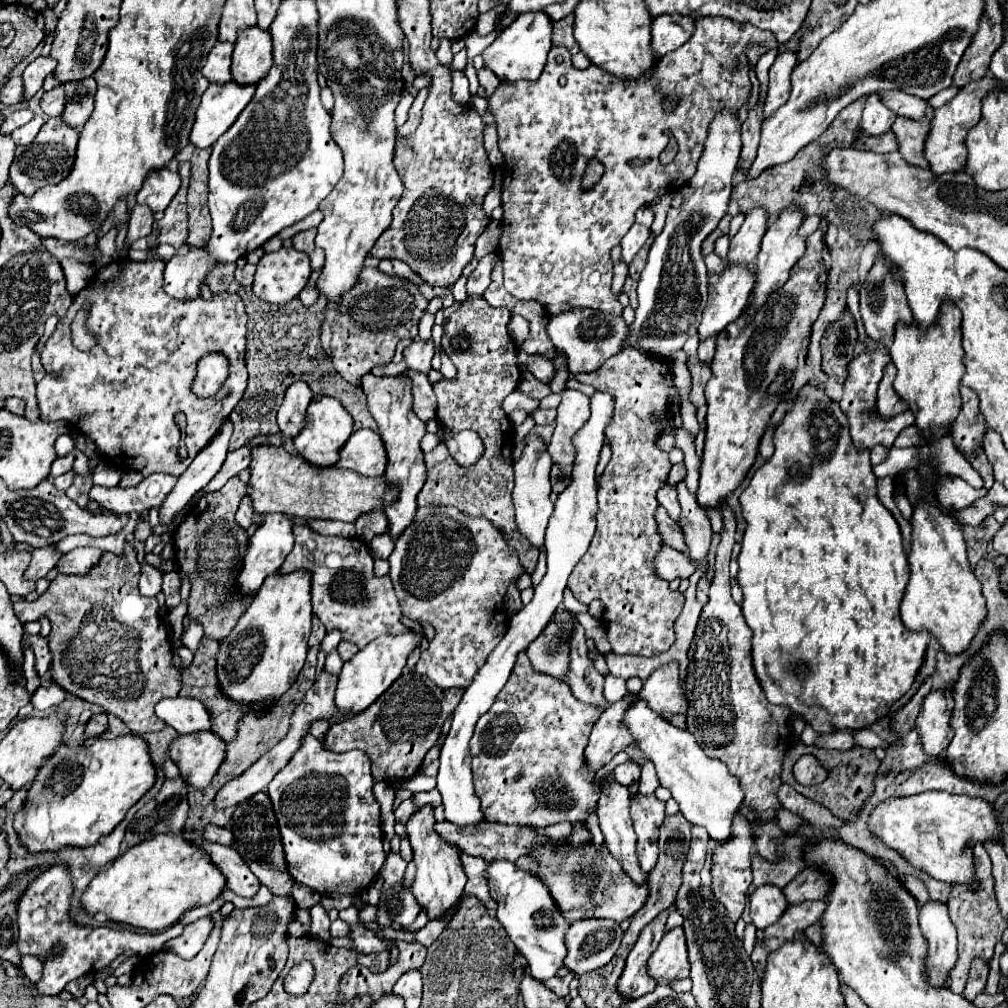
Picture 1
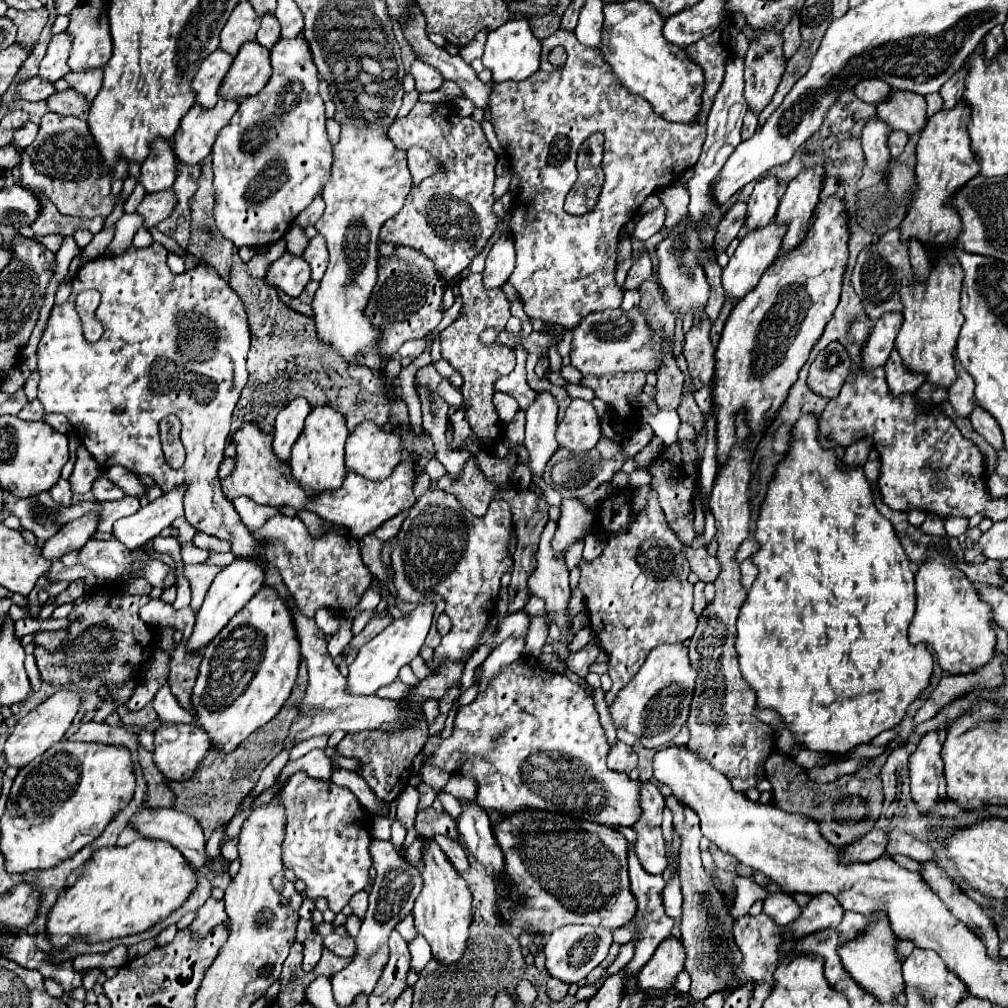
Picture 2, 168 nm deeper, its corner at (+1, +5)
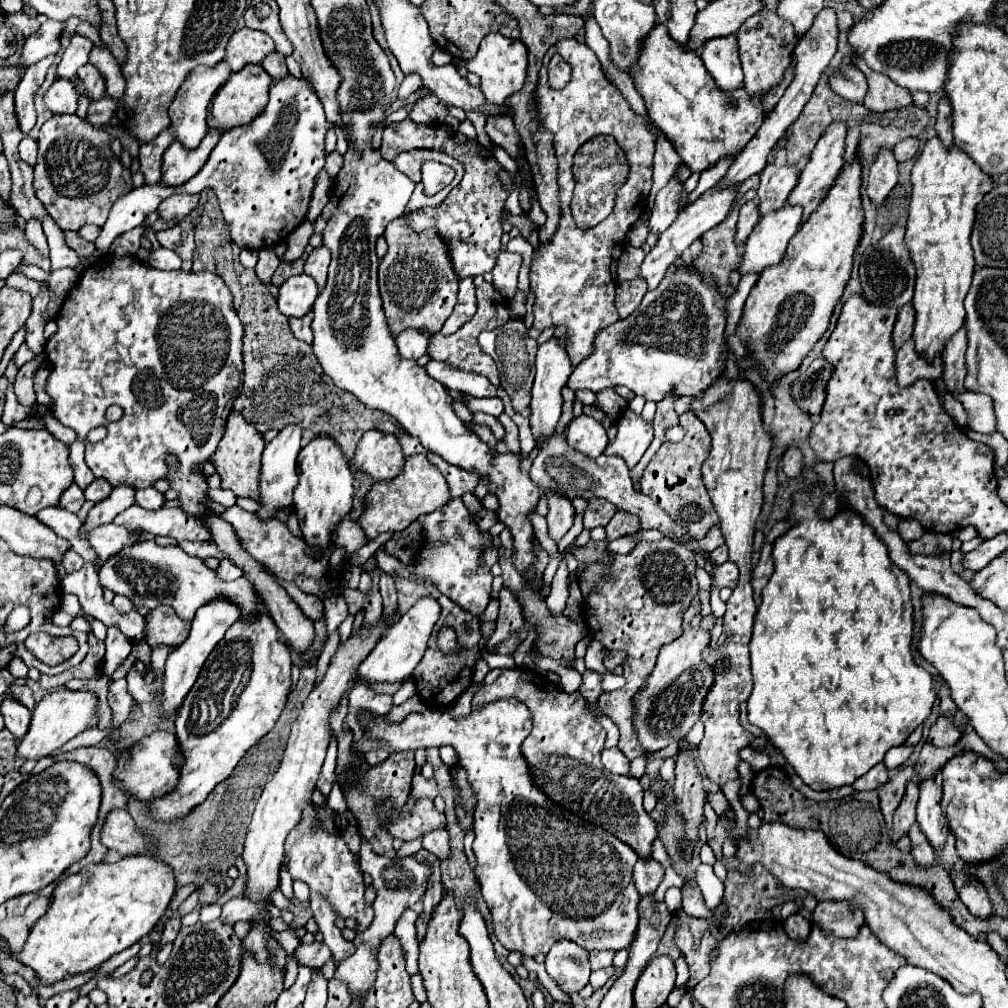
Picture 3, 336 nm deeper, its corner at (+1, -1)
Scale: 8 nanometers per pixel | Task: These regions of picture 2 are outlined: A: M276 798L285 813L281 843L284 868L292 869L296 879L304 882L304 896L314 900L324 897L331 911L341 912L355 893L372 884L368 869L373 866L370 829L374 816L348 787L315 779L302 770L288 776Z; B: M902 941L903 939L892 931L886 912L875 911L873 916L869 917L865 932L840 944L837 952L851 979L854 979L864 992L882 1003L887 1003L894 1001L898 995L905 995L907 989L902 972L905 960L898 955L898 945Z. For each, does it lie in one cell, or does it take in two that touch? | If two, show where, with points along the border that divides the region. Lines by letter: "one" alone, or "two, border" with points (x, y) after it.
A: one
B: one

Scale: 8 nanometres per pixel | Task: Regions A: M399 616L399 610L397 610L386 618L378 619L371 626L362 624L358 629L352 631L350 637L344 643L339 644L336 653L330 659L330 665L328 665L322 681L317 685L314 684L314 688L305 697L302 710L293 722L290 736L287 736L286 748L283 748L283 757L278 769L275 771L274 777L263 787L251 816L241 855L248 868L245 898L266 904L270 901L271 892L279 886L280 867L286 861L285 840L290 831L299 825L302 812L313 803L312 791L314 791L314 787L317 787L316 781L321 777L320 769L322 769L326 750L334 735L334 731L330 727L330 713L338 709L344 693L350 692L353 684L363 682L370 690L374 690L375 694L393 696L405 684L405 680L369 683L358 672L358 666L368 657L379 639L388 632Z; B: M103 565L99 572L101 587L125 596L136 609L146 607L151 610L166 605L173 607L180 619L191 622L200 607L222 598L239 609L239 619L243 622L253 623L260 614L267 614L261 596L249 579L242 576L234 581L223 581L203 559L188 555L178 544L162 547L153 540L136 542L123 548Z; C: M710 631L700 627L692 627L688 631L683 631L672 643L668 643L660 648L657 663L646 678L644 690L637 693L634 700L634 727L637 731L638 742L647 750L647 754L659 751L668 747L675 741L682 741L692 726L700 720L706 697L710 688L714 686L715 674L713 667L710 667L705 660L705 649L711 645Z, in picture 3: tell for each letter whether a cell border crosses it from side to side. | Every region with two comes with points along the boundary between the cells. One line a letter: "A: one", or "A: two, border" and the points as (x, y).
A: one
B: one
C: one

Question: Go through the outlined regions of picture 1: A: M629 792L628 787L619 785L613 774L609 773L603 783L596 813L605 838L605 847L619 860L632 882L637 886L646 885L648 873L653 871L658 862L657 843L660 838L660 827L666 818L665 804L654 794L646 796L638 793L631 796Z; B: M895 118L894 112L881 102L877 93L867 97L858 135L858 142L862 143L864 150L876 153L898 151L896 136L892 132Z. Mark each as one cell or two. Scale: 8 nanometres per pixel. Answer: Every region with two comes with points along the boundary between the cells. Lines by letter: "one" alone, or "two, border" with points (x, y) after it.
A: two, border (632, 796), (629, 799), (629, 815), (637, 838), (635, 853), (638, 864), (647, 873)
B: two, border (891, 131), (889, 130), (876, 136), (859, 134)

